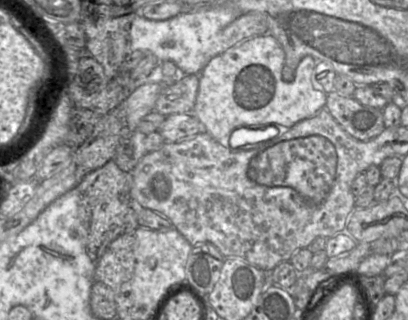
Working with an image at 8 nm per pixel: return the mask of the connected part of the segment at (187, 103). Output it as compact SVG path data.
M185 75L175 82L167 82L159 95L155 109L168 116L192 112L199 90L199 75Z

